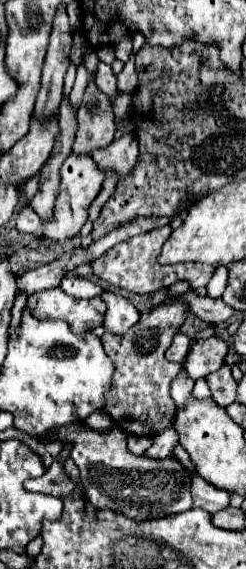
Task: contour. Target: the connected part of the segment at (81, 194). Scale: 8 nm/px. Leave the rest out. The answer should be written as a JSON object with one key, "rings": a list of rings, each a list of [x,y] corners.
{"rings":[[[72,153],[62,169],[60,169],[60,191],[56,197],[56,205],[54,205],[54,213],[48,221],[40,219],[38,213],[34,213],[34,209],[30,205],[26,205],[16,219],[16,229],[20,233],[30,233],[34,237],[42,237],[42,239],[54,239],[54,241],[68,241],[74,235],[80,233],[82,225],[88,221],[88,207],[90,203],[96,199],[96,195],[102,189],[102,181],[104,181],[104,173],[96,167],[94,159],[90,155],[76,155]]]}

